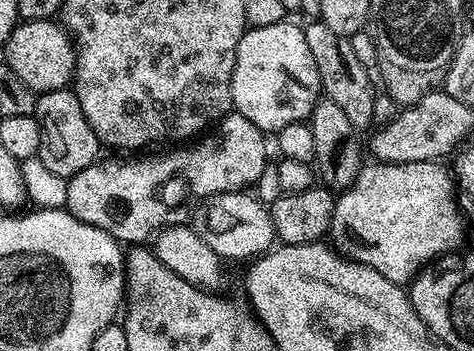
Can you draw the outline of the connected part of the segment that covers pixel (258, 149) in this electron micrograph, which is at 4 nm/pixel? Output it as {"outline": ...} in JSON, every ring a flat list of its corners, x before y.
{"outline":[[237,112,227,114,210,133,198,140,203,142,195,141,190,144,195,146,174,148,171,149,174,150,171,154,162,154,159,158,134,156,131,157,134,158,131,162,105,162,105,160,94,162,88,168,84,168,84,172,76,172,69,178,65,209,84,224,92,224,108,232,117,238,119,243,142,244,145,243,142,241,146,237,147,241,155,232,179,221,178,209,182,206,182,198,201,200,216,193,232,193,250,188,248,186,266,170,267,135,260,128,256,128,252,120]]}

